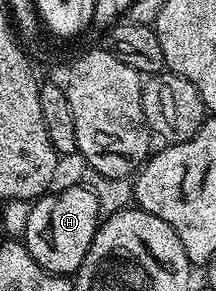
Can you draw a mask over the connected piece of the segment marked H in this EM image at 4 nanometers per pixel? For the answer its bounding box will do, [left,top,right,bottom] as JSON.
[24,185,99,275]

